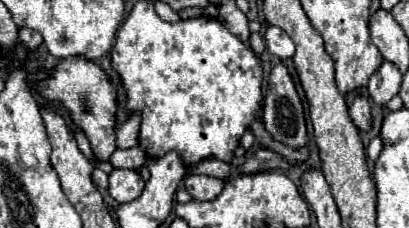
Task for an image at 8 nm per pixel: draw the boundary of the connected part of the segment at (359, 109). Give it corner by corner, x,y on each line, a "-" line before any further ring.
358,96
354,104
350,106
350,118
356,124
358,130
370,130
372,128
372,114
370,114
370,104
364,96

